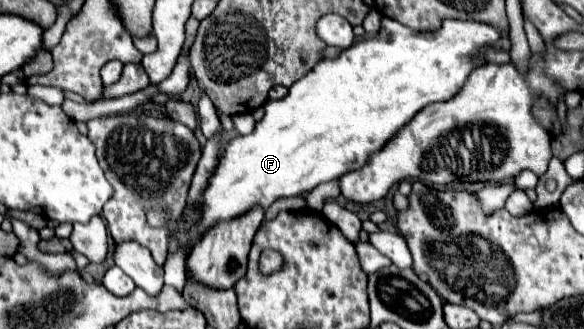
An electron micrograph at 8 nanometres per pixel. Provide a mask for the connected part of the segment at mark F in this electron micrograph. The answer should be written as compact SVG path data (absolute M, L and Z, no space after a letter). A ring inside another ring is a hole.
M384 16L376 36L362 38L348 50L342 50L334 60L320 60L306 76L290 86L286 98L266 102L266 116L256 124L252 134L238 136L226 146L226 152L204 190L204 216L188 232L190 242L195 245L200 234L216 220L236 218L252 206L268 208L278 198L306 194L322 182L336 180L350 170L362 168L370 154L382 150L382 146L386 146L386 142L392 140L424 106L454 98L476 68L474 60L480 52L484 52L484 64L506 64L508 52L492 48L492 42L500 38L502 32L486 22L442 20L442 26L436 32L414 32Z

